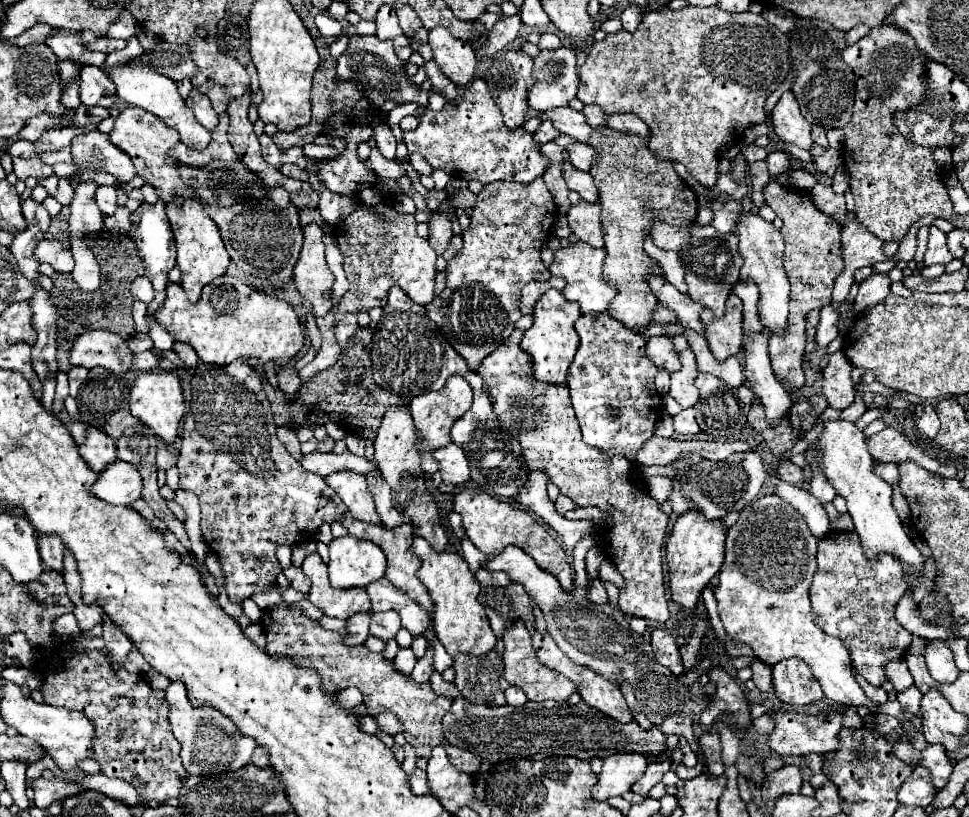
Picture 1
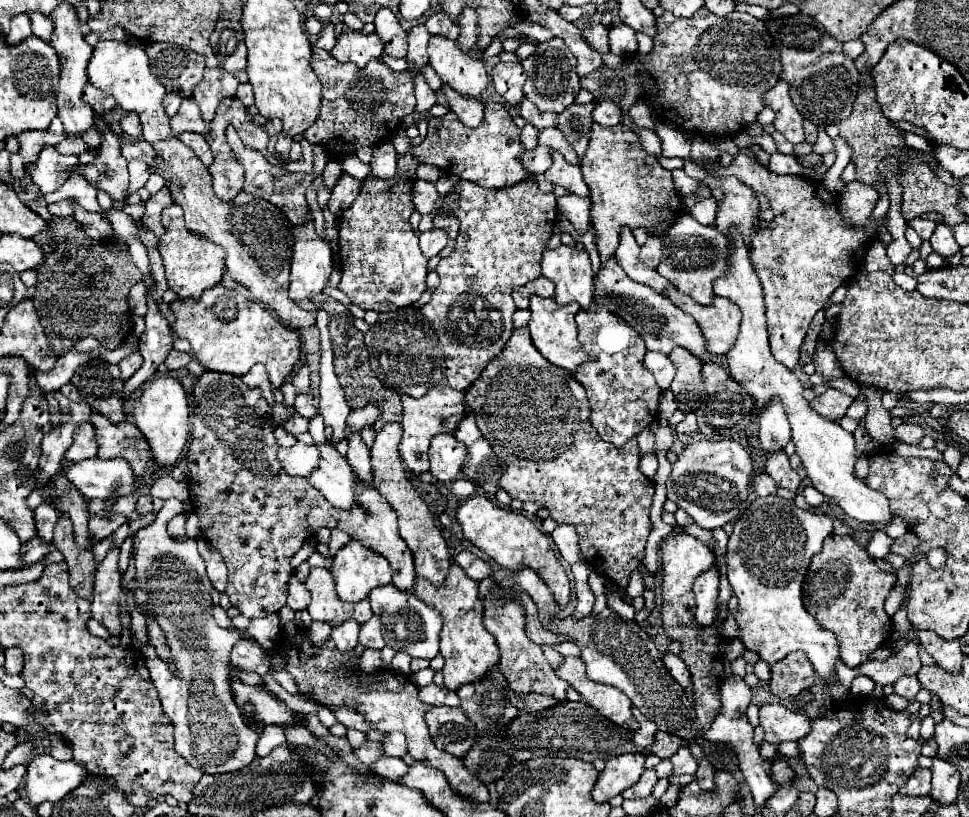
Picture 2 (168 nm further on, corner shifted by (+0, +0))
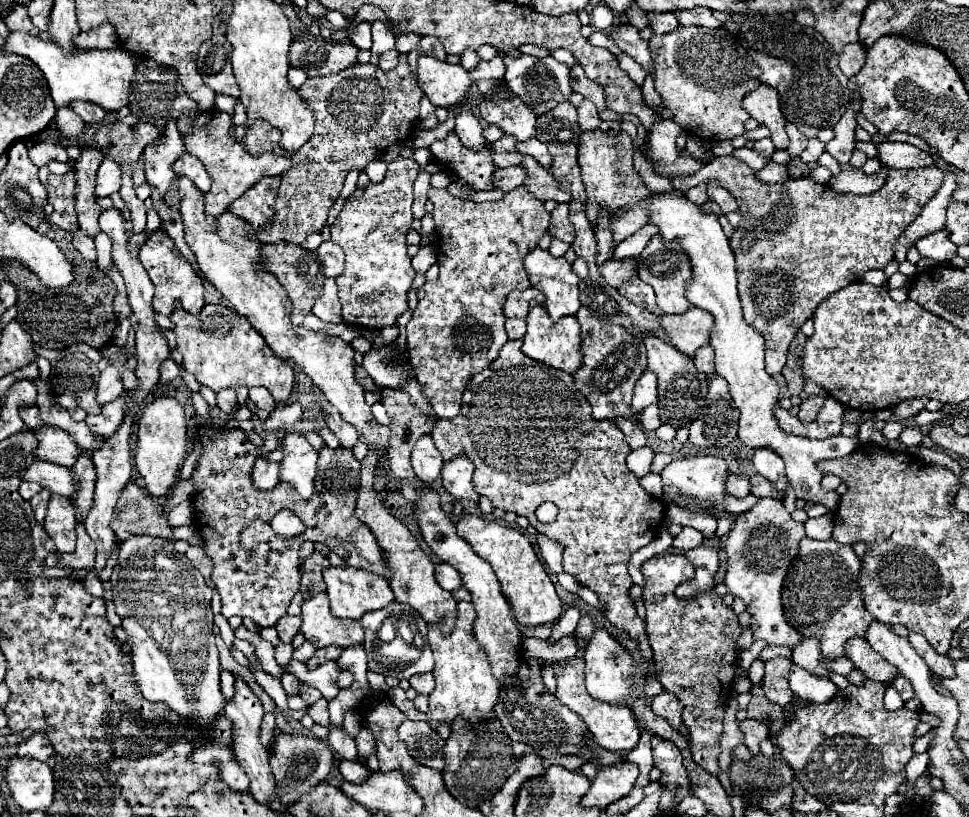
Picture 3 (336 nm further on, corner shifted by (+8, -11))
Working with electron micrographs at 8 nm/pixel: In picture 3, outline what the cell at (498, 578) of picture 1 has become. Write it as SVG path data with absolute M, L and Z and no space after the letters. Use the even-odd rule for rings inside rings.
M438 563L434 567L434 575L436 575L436 581L442 589L446 591L454 591L462 585L460 581L460 573L456 573L456 569L452 569L452 565L446 565L446 563Z

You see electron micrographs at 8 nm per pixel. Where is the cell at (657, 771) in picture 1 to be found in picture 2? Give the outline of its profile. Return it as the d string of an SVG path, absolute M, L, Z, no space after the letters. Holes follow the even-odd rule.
M644 770L640 780L634 786L630 786L628 790L624 790L622 796L624 798L646 798L646 796L652 794L652 788L654 788L656 782L658 782L656 772L654 770Z

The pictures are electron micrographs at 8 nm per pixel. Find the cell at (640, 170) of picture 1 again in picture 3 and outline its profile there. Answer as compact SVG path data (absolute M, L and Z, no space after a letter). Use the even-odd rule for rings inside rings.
M596 129L596 131L586 131L580 135L578 165L582 173L582 183L586 187L584 213L590 223L596 223L600 205L608 207L610 213L614 213L614 209L634 205L640 199L646 199L650 195L650 189L644 185L642 177L632 167L632 155L634 155L632 139L624 131L620 131L618 135L608 135Z

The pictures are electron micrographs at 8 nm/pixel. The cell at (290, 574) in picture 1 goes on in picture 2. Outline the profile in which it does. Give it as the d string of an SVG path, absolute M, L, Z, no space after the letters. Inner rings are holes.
M292 576L288 582L288 606L292 610L304 610L308 606L308 598L308 588L296 576Z

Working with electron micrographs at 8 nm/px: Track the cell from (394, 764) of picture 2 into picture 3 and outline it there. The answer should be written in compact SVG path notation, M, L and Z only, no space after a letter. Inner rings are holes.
M340 761L340 765L338 765L338 769L340 769L340 773L342 773L342 777L346 779L346 781L350 781L350 783L360 783L360 781L366 781L368 779L368 769L364 769L364 765L360 765L360 763L356 763L356 761Z

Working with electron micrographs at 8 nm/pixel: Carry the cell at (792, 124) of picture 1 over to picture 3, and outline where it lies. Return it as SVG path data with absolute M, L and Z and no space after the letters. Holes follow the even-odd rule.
M760 85L758 89L746 93L742 99L744 109L750 113L752 119L758 123L766 125L772 131L772 141L776 149L786 149L788 147L788 135L784 131L786 119L780 111L780 101L778 101L778 91L772 89L770 85Z

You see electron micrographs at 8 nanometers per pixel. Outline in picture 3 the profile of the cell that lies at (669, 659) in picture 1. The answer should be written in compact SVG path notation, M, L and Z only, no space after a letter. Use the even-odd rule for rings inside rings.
M662 691L658 697L654 697L652 699L652 711L658 717L664 717L674 727L674 731L682 729L682 717L680 717L682 705L676 701L676 697L672 697L672 693Z

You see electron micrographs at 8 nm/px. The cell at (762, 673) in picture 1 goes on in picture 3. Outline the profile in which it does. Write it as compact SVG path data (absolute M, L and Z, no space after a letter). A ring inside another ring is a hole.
M754 659L750 669L748 669L748 675L750 675L752 685L758 685L762 681L762 675L764 675L764 661L762 659Z

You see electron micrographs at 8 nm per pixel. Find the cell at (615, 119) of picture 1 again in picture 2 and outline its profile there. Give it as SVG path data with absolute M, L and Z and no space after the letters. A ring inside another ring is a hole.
M600 102L600 104L596 104L592 116L594 116L594 122L602 124L602 126L622 124L622 112L618 110L618 106L614 102Z

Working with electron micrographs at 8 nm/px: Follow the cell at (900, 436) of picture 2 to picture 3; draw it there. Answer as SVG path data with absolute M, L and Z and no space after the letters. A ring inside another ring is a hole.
M908 425L902 435L900 435L900 441L906 445L906 447L916 447L922 443L922 431L918 425Z

